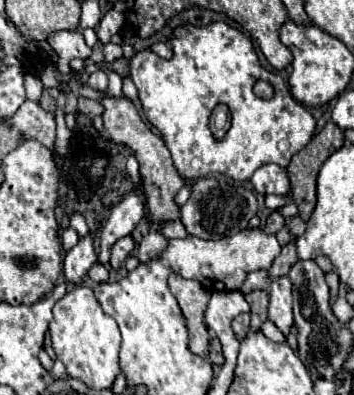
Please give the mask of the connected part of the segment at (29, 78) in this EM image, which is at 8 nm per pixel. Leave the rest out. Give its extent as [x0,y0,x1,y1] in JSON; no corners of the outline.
[25,71,43,103]

